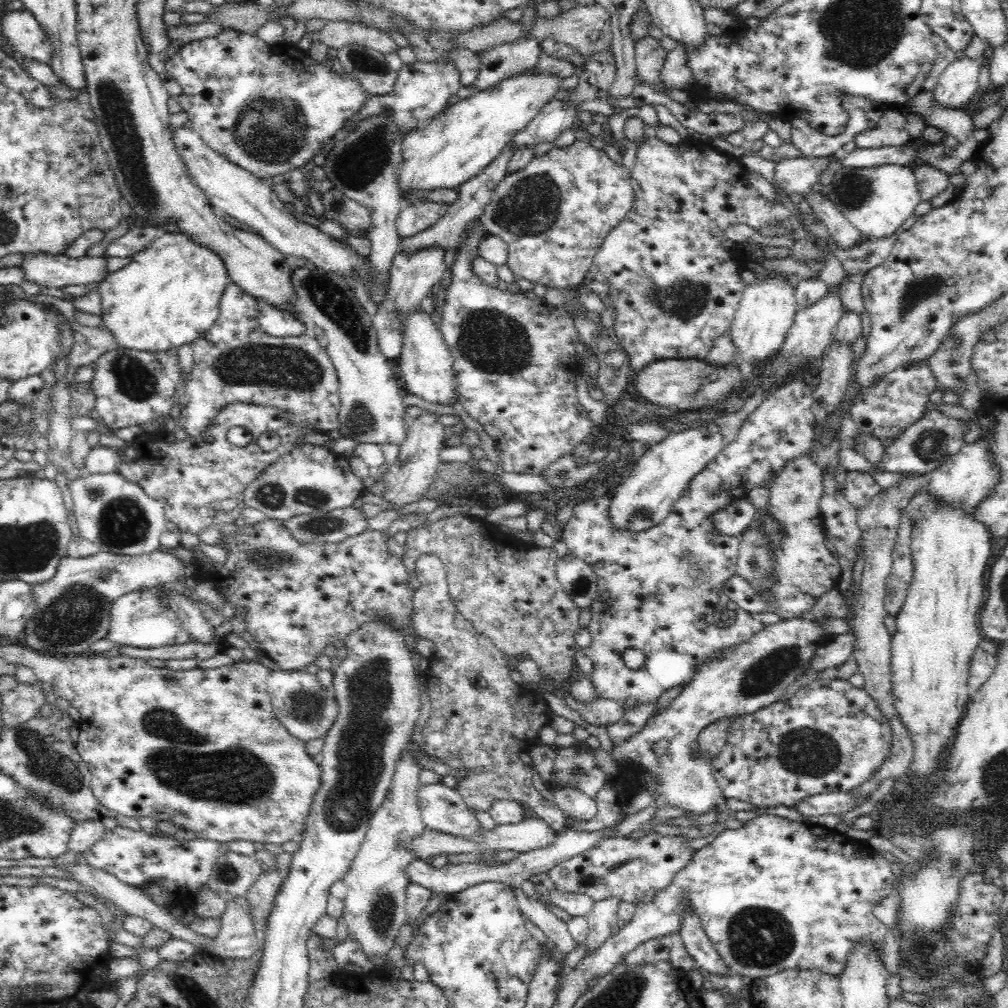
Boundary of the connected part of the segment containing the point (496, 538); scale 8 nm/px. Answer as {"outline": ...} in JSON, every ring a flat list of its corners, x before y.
{"outline":[[451,515,443,517,435,522,426,523,418,528,409,530,406,535,405,544,402,545,404,554,401,559,408,571,408,578,410,586,418,592,420,583,418,582,415,573,415,562,419,556,425,554,435,554,444,563,446,571,446,580,448,585,448,592,453,605,456,607,456,611,464,618,467,622,472,623,472,626,476,629,476,632,485,634,492,642,494,646,498,647,500,652,504,653,508,658,520,659,522,657,530,657,534,659,534,662,540,667,541,674,544,674,546,678,555,680,556,682,568,682,576,674,575,654,578,647,575,643,576,631,581,627,580,618,583,616,581,608,574,604,574,601,568,597,568,593,564,590,562,584,560,584,559,578,556,576,556,565,560,560,560,557,554,551,552,547,542,548,534,544,522,541,518,537,512,534,506,534,500,530,497,526,489,523,484,518,463,516,463,515]]}

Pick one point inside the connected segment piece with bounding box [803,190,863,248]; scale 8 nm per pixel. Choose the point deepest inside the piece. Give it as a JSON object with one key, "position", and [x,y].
{"position":[845,234]}

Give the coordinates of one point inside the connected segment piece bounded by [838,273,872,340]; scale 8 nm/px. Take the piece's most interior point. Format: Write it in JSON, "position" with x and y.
{"position":[849,290]}

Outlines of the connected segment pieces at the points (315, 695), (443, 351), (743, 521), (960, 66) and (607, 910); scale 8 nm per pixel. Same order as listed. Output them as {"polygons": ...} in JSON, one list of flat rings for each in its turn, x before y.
{"polygons":[[[273,670,266,680,266,686,273,714,292,736,302,742,323,738,338,716,335,689,332,686,324,689,315,674,305,670]],[[416,309,406,315,404,342,398,357,398,364,402,368,401,379,405,383,406,393,432,404,451,406,460,398,456,374,452,371,453,359,440,335,439,326,432,321,430,315,421,309]],[[746,498,738,499,732,504,709,516,713,529,726,536,739,535,756,519,760,510]],[[959,58,946,65,933,90,934,100,950,108,963,108,979,90,982,58]],[[612,896,612,898,605,898,603,901,594,902,592,910,586,914,585,917,589,924,589,933,585,945,588,949,587,954,601,948,602,944,612,936,610,928,618,922,618,903,620,901,622,901,621,898]]]}

